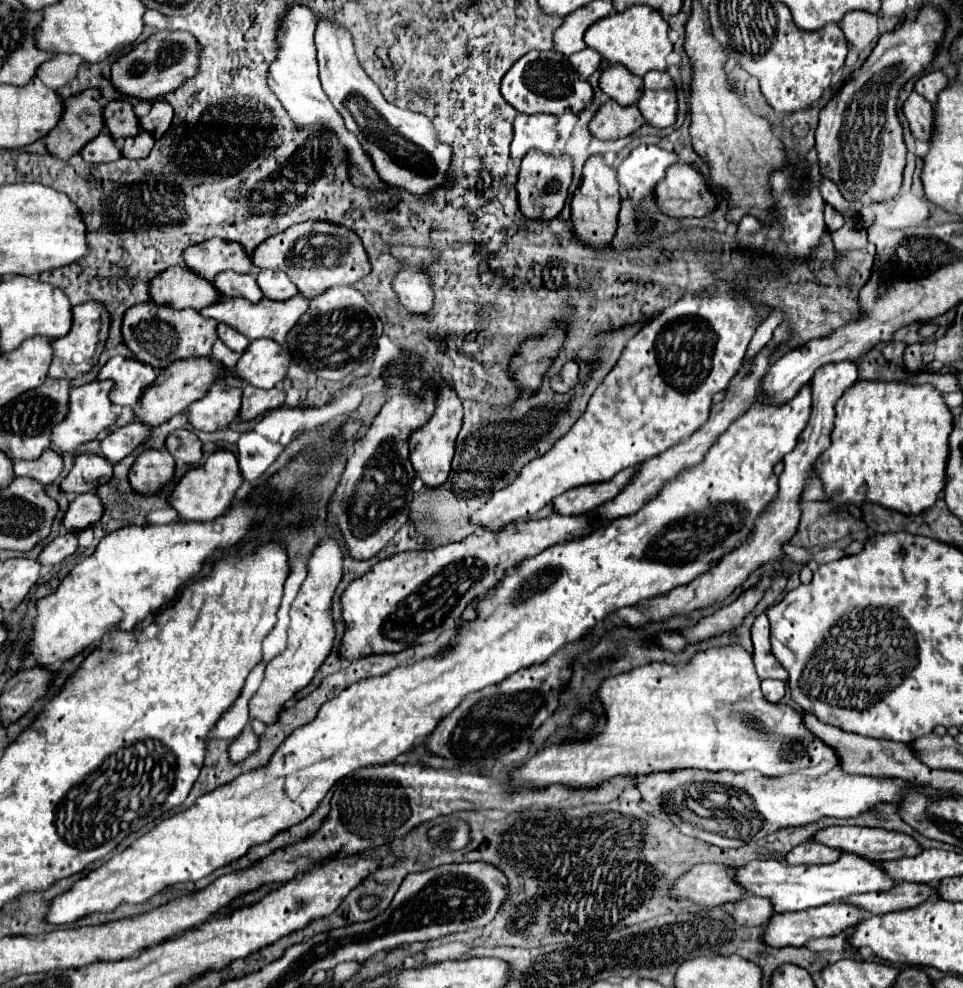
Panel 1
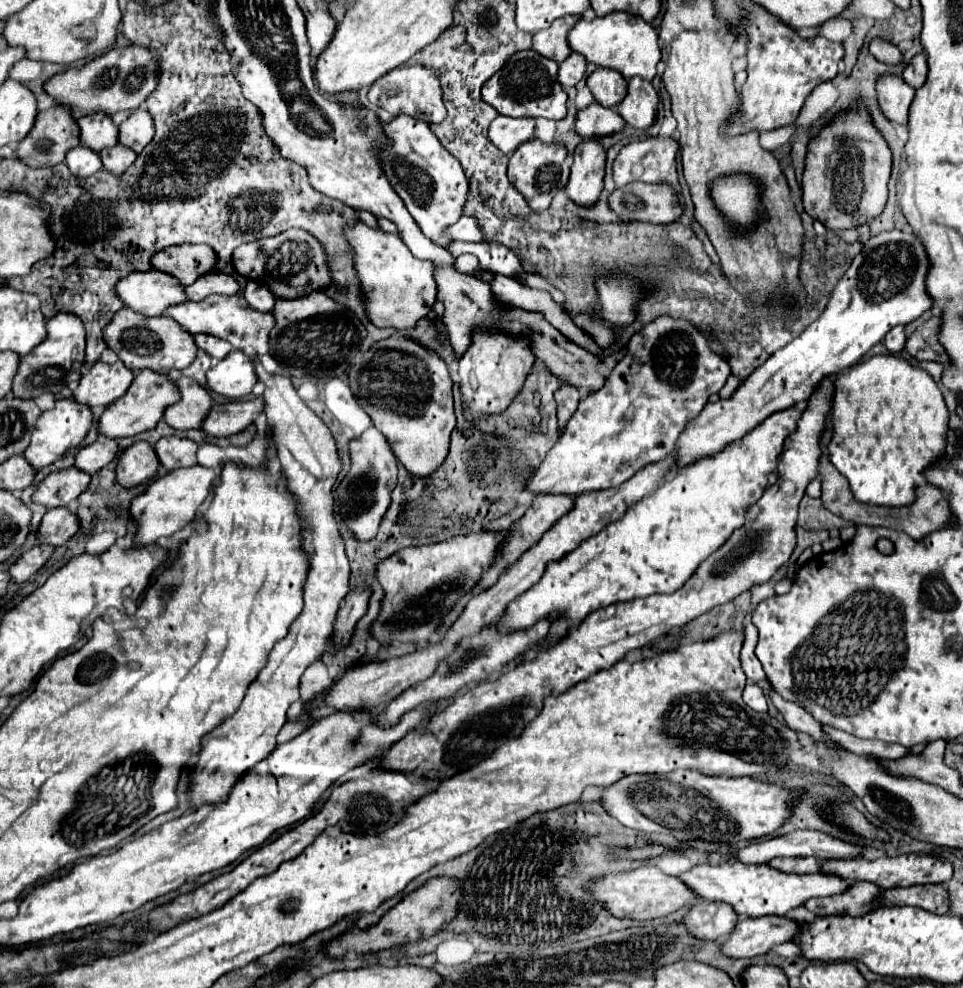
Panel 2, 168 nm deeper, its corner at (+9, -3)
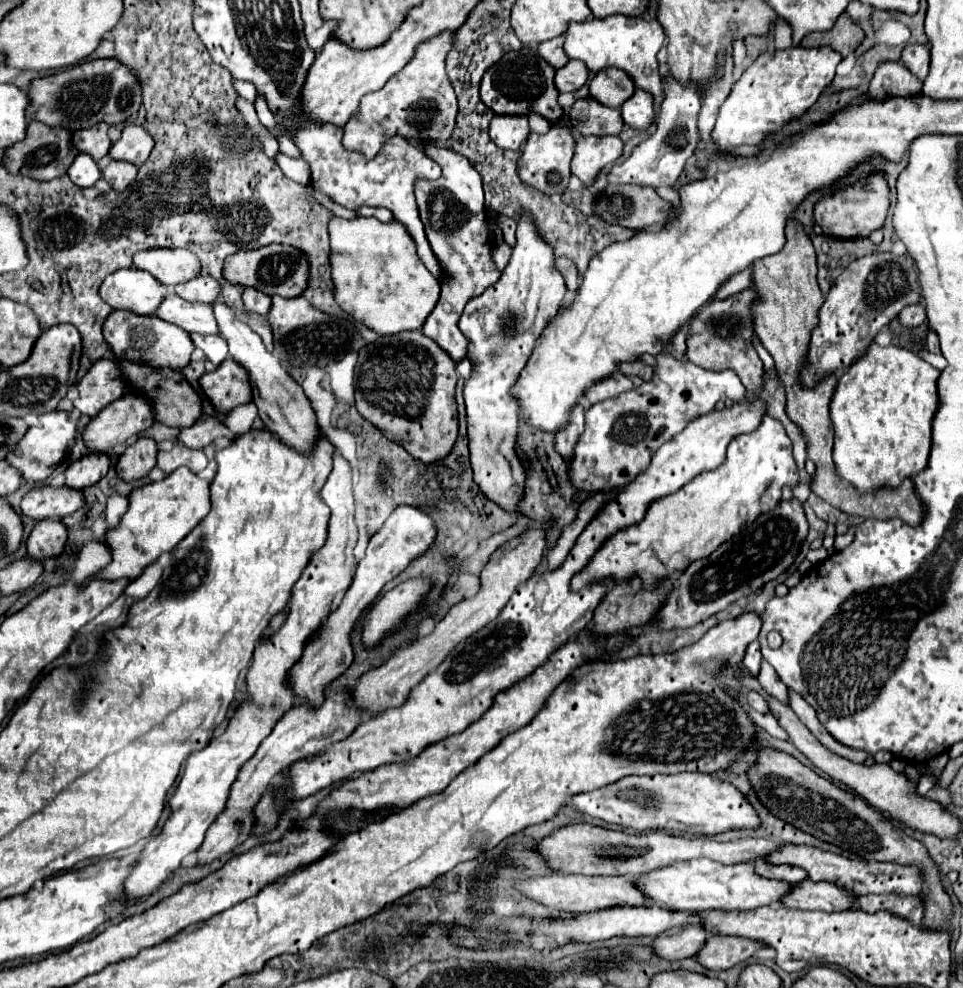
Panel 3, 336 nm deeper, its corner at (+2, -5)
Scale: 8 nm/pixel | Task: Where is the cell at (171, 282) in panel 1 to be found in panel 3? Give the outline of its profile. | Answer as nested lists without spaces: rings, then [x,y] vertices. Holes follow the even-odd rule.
[[[127,268],[127,270],[117,270],[111,276],[107,276],[99,288],[99,296],[115,310],[131,310],[135,314],[149,316],[149,314],[157,312],[157,306],[165,300],[167,290],[169,288],[165,284],[157,282],[157,278],[153,278],[153,274],[149,274],[145,270],[137,270],[137,268]]]

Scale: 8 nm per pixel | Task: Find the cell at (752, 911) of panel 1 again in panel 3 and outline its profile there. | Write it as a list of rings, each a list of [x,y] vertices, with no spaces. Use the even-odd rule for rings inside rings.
[[[681,926],[681,930],[669,930],[669,934],[661,934],[655,940],[655,952],[667,960],[681,960],[695,956],[701,946],[705,946],[709,934],[701,930],[701,926]]]

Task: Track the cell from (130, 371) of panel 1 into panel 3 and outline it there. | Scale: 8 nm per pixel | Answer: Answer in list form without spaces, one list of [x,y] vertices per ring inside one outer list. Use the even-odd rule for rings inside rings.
[[[101,358],[91,370],[79,380],[79,398],[73,402],[75,408],[85,416],[97,416],[107,404],[115,402],[125,394],[125,380],[115,360]]]

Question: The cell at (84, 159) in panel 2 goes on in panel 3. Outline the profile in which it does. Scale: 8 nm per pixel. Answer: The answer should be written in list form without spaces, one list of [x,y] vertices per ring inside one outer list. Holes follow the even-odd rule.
[[[79,154],[79,156],[75,158],[75,162],[71,164],[71,168],[67,170],[67,174],[69,174],[69,178],[71,178],[77,186],[81,186],[81,188],[89,188],[89,186],[93,186],[93,184],[101,178],[99,166],[97,166],[95,160],[89,158],[87,154]]]

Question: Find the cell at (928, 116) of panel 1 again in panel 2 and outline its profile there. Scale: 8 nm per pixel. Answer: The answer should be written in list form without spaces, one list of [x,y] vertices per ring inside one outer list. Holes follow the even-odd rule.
[[[882,74],[876,80],[876,96],[882,112],[886,118],[906,124],[908,120],[908,108],[914,98],[914,88],[910,88],[900,76],[894,74]]]

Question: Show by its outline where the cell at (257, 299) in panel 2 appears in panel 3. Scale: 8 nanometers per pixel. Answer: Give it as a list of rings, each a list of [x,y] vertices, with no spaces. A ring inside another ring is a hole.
[[[249,286],[243,292],[243,304],[251,312],[267,316],[269,314],[269,306],[271,306],[271,296],[261,294],[261,290],[253,290],[253,286]]]

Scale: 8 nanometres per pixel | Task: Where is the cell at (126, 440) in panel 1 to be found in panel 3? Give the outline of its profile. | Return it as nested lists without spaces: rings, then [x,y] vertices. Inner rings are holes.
[[[91,452],[69,464],[69,468],[65,470],[65,484],[79,490],[87,488],[99,482],[109,472],[109,464],[111,464],[111,458],[107,454]]]

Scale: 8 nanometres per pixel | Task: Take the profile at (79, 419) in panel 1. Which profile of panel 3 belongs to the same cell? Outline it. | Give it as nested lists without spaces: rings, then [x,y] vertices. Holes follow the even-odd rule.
[[[53,410],[49,414],[41,414],[39,424],[29,428],[25,438],[17,444],[17,448],[13,452],[9,452],[7,462],[11,466],[15,466],[25,480],[41,482],[41,480],[49,478],[53,474],[53,470],[67,458],[69,446],[77,434],[77,422],[79,422],[79,418],[71,418],[71,412],[65,412],[65,410]]]

